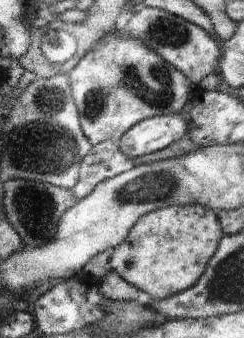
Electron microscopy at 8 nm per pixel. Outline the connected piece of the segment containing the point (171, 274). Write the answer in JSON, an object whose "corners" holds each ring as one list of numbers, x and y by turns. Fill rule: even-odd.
{"corners":[[171,205,154,210,130,228,123,244,114,248,108,266,128,284,160,301,191,288,201,279,208,260,225,236,217,214,201,205]]}

